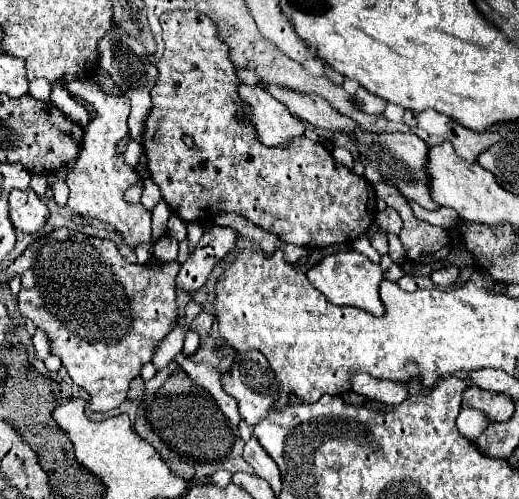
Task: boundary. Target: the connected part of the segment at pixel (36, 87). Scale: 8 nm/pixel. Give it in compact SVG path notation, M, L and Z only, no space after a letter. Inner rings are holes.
M35 79L31 81L31 95L41 101L49 101L51 97L51 83L47 79Z

